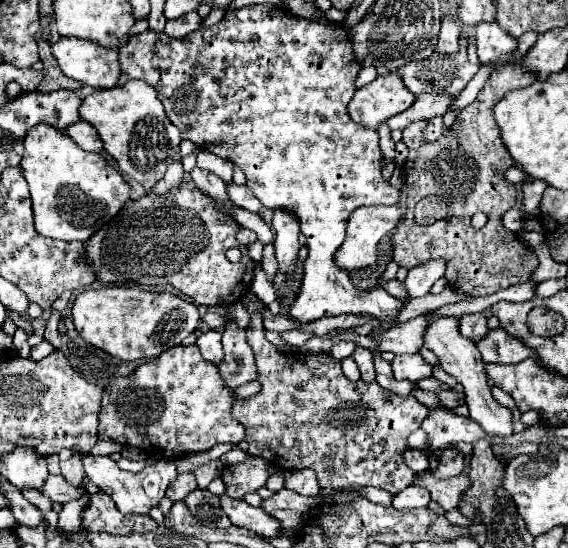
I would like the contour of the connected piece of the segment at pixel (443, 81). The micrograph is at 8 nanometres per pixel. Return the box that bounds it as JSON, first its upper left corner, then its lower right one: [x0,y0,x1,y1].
[396,34,480,96]

